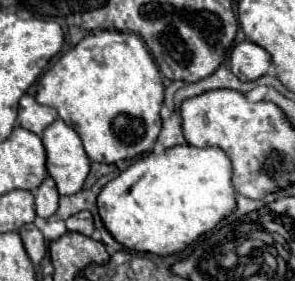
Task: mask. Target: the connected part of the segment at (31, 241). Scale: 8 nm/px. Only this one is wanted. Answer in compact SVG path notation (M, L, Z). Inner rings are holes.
M24 224L20 228L20 236L22 236L24 248L26 248L30 260L34 264L38 264L44 258L44 254L46 254L46 240L44 240L42 232L34 224Z

